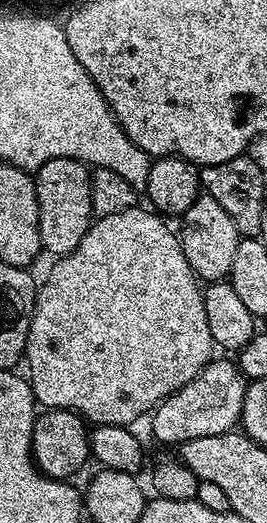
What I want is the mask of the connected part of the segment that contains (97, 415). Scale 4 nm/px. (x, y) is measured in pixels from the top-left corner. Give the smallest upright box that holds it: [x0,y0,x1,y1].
[25,205,213,427]

